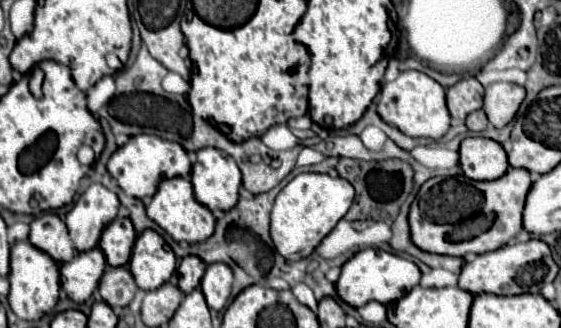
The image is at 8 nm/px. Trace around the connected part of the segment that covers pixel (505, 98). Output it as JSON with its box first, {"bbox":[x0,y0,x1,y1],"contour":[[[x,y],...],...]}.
{"bbox":[485,82,525,128],"contour":[[[495,82],[485,88],[485,114],[495,128],[507,126],[525,100],[525,88],[509,82]]]}

